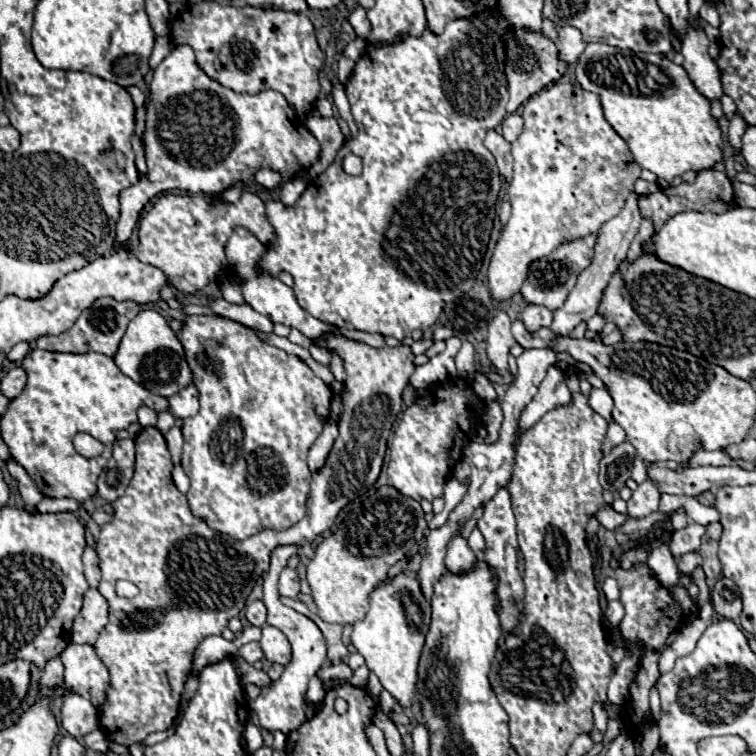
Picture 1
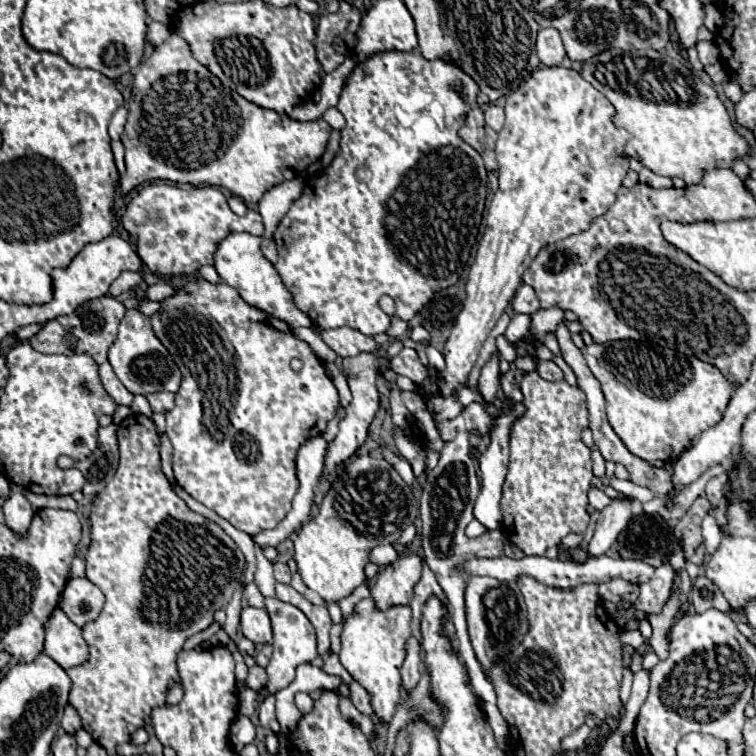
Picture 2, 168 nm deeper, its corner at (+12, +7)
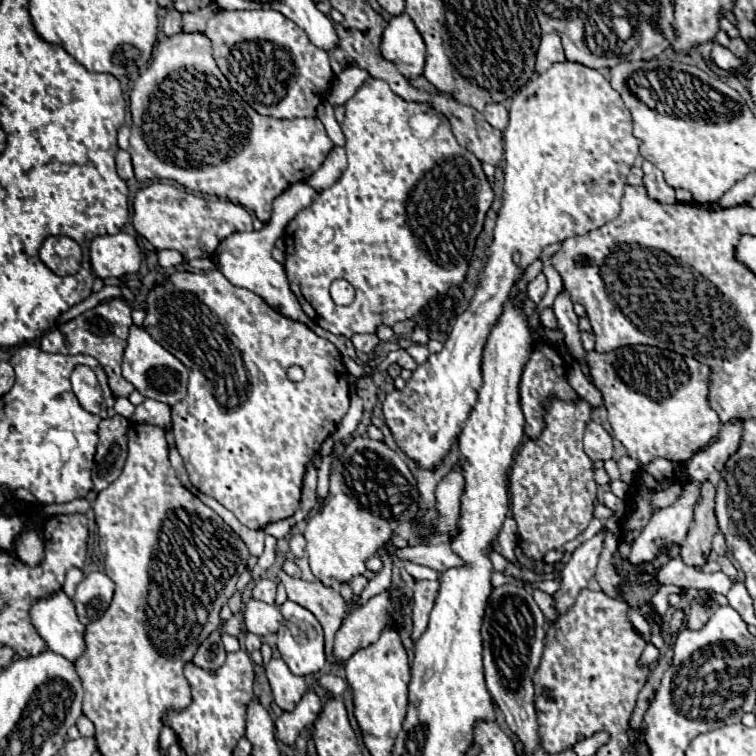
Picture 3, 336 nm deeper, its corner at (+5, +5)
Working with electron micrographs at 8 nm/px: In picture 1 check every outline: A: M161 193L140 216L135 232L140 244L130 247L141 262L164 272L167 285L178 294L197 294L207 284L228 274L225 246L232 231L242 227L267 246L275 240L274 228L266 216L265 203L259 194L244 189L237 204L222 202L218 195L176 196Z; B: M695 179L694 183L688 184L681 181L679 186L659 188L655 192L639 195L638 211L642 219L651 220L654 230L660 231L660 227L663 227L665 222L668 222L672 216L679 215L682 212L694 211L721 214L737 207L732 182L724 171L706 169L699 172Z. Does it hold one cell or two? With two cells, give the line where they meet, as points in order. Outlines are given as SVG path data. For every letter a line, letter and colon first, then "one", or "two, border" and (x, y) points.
A: one
B: one

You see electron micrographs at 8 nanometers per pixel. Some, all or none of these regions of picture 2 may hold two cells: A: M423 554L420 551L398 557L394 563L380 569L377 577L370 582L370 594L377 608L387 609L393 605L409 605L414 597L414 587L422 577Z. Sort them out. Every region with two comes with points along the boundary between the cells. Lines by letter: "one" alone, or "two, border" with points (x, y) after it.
A: one

